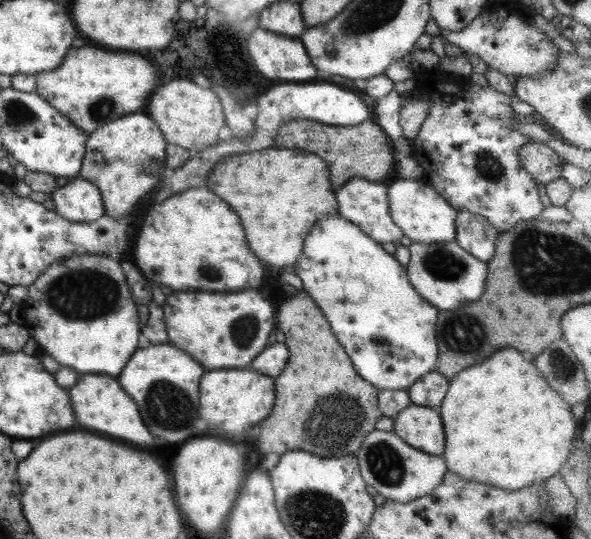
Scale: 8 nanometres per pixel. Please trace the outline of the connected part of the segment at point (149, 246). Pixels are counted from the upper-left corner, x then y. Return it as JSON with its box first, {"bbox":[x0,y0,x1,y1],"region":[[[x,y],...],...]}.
{"bbox":[133,188,263,292],"region":[[[189,188],[187,192],[171,195],[165,202],[157,204],[153,210],[149,208],[141,232],[133,246],[133,258],[135,266],[141,270],[141,274],[153,282],[171,286],[173,290],[187,292],[187,290],[199,290],[199,292],[241,292],[245,288],[255,288],[261,284],[263,268],[259,260],[249,252],[243,236],[243,228],[237,220],[237,214],[221,202],[217,196],[213,196],[205,188]]]}

